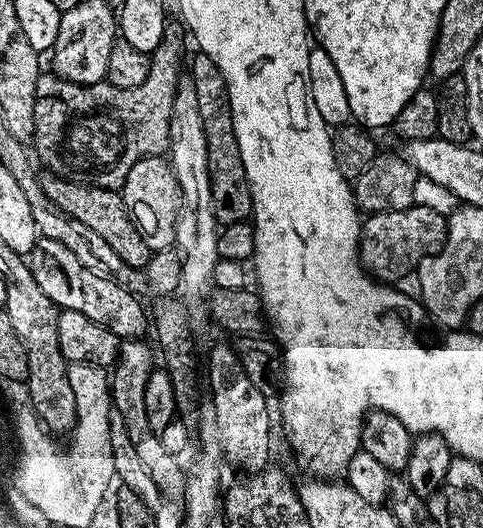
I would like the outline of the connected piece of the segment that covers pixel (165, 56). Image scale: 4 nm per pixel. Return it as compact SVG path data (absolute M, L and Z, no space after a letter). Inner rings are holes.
M173 34L162 39L162 47L151 53L148 78L143 85L130 90L109 89L106 93L97 84L70 83L64 78L55 76L52 72L41 73L37 80L36 98L33 102L34 134L32 145L38 151L38 156L50 167L53 175L74 180L77 184L92 184L96 188L121 189L126 180L128 170L136 162L146 156L165 155L170 149L171 114L174 112L175 92L181 77L178 68L178 54L169 47L176 48L180 44ZM104 112L110 124L102 125L98 115Z

